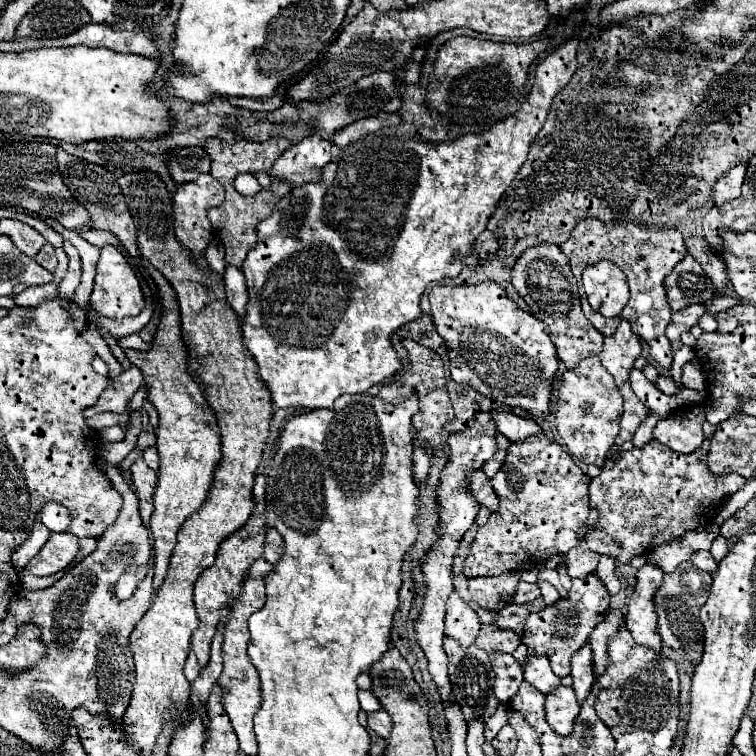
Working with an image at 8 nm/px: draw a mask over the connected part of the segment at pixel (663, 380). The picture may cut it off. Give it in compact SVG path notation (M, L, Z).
M669 375L657 377L657 379L653 381L653 385L657 385L657 389L659 389L661 393L665 393L665 395L675 395L675 393L677 393L677 385L675 385L675 381L673 381Z

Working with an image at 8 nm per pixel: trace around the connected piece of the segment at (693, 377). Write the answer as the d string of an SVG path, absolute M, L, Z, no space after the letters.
M691 362L684 365L681 380L685 388L695 390L704 390L706 388L705 373Z

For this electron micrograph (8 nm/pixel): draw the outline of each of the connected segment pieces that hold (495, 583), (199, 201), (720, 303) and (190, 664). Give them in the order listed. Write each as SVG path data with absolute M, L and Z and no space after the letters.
M503 573L495 577L475 577L475 579L469 579L469 593L477 605L499 613L499 609L503 609L509 603L509 599L513 599L517 583L519 583L517 573Z
M199 175L195 181L189 181L187 185L177 185L175 197L173 197L173 209L175 209L175 235L179 243L183 243L187 249L191 249L193 257L203 257L209 241L213 239L211 223L207 219L207 209L221 203L221 183L215 181L211 175Z
M717 297L717 299L705 301L703 307L705 307L709 313L719 313L719 311L723 311L725 307L729 309L729 307L737 305L737 303L739 303L739 299L735 299L735 297Z
M189 651L189 657L187 657L185 669L183 669L183 673L185 673L187 681L193 681L193 679L199 675L199 671L201 671L201 667L197 665L197 657L195 657L195 653L193 653L193 651Z

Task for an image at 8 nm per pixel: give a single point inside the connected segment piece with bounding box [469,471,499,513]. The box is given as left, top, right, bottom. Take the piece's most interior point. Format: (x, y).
(480, 485)

